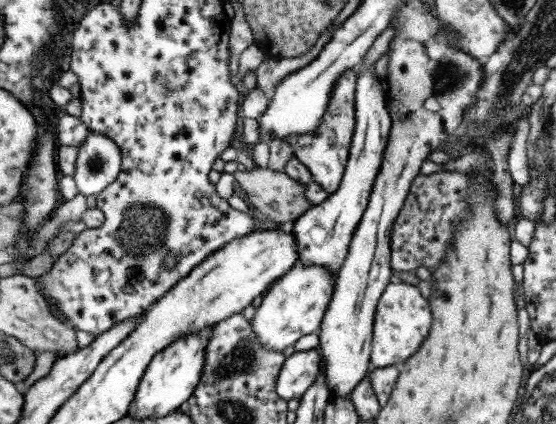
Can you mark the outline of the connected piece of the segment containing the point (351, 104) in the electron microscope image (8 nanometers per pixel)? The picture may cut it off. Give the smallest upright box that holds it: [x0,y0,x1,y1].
[282,69,356,194]

